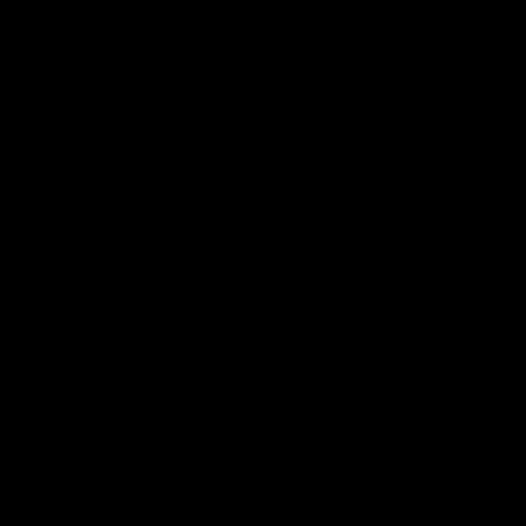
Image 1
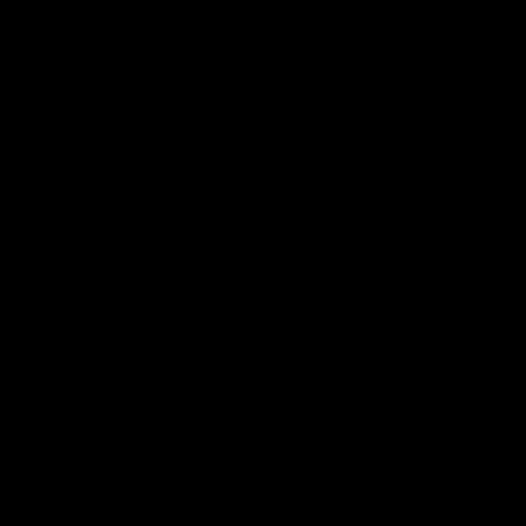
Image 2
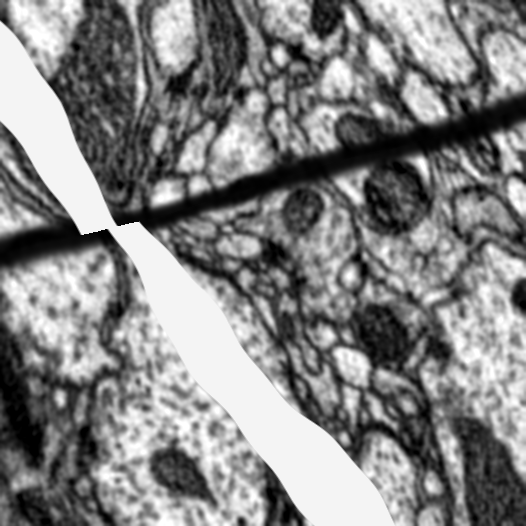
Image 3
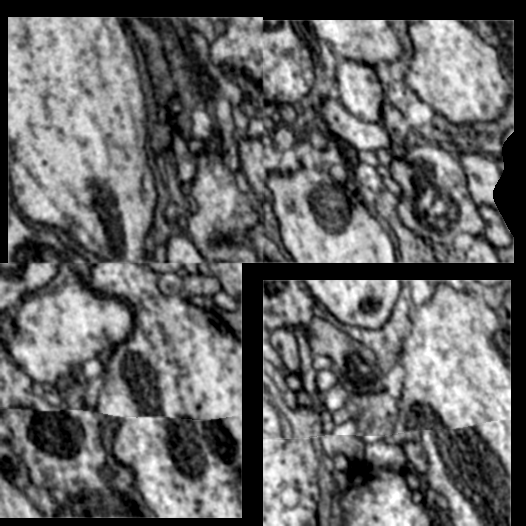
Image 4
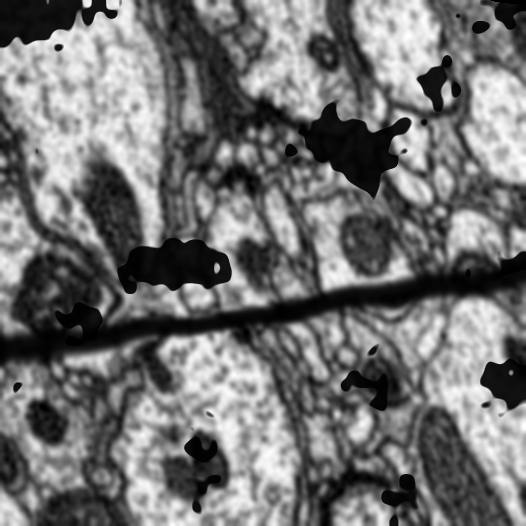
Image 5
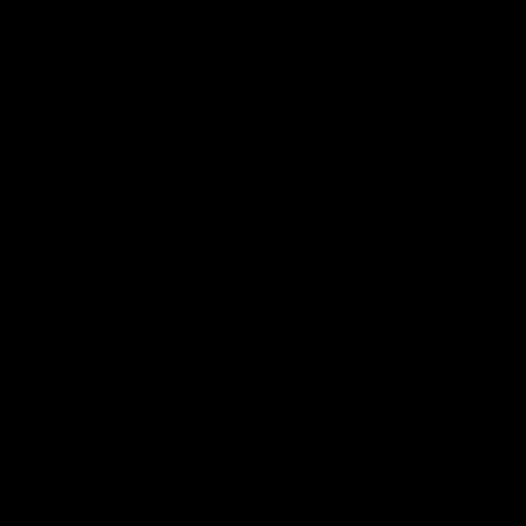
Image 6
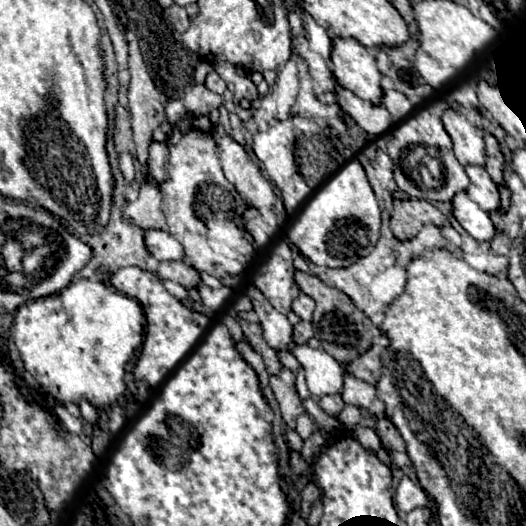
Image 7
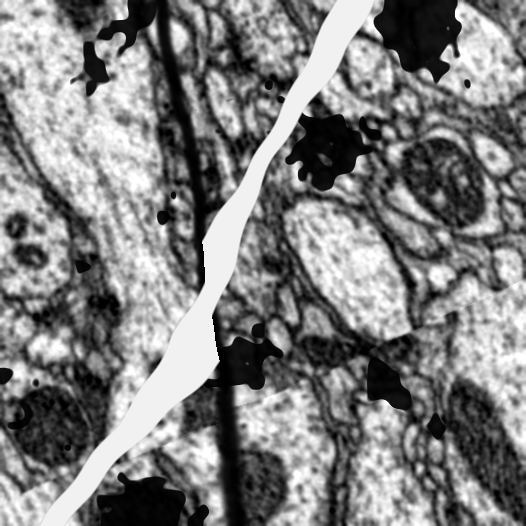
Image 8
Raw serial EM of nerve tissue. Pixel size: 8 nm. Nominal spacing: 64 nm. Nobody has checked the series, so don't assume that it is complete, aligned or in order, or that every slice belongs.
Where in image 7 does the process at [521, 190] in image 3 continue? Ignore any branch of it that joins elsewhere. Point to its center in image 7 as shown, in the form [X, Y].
[479, 224]

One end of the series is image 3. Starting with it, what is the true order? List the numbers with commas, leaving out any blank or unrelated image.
3, 7, 5, 4, 8

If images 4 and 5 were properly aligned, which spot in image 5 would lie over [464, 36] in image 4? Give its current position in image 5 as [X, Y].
[513, 82]

